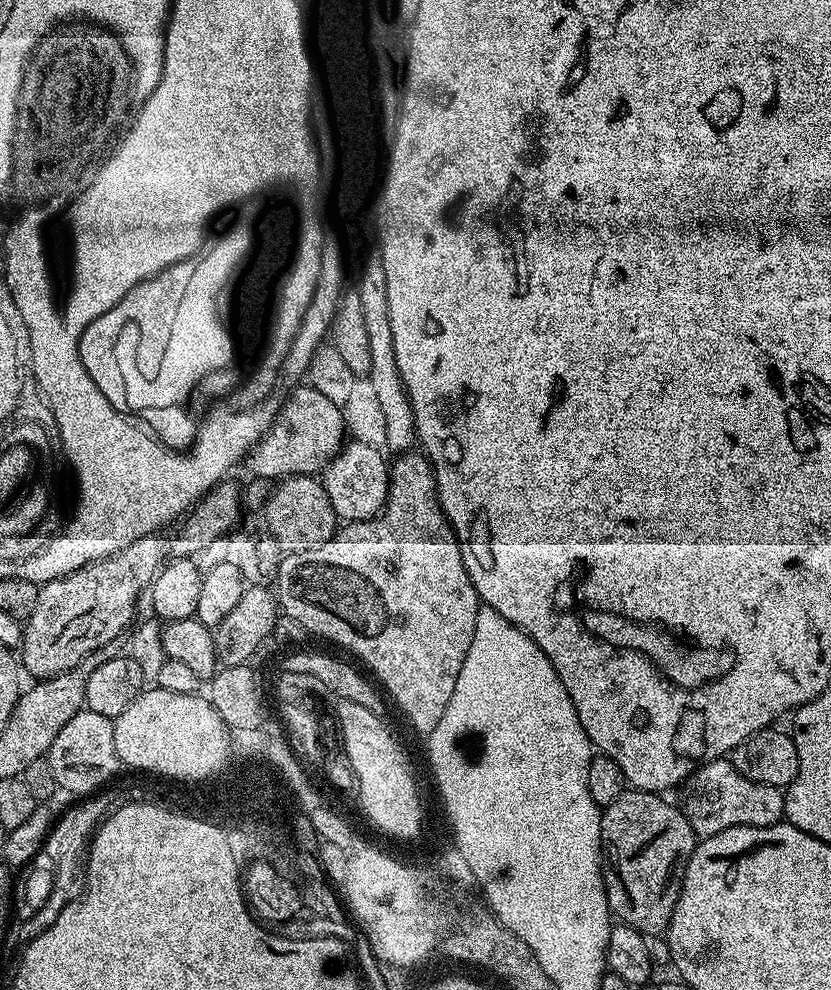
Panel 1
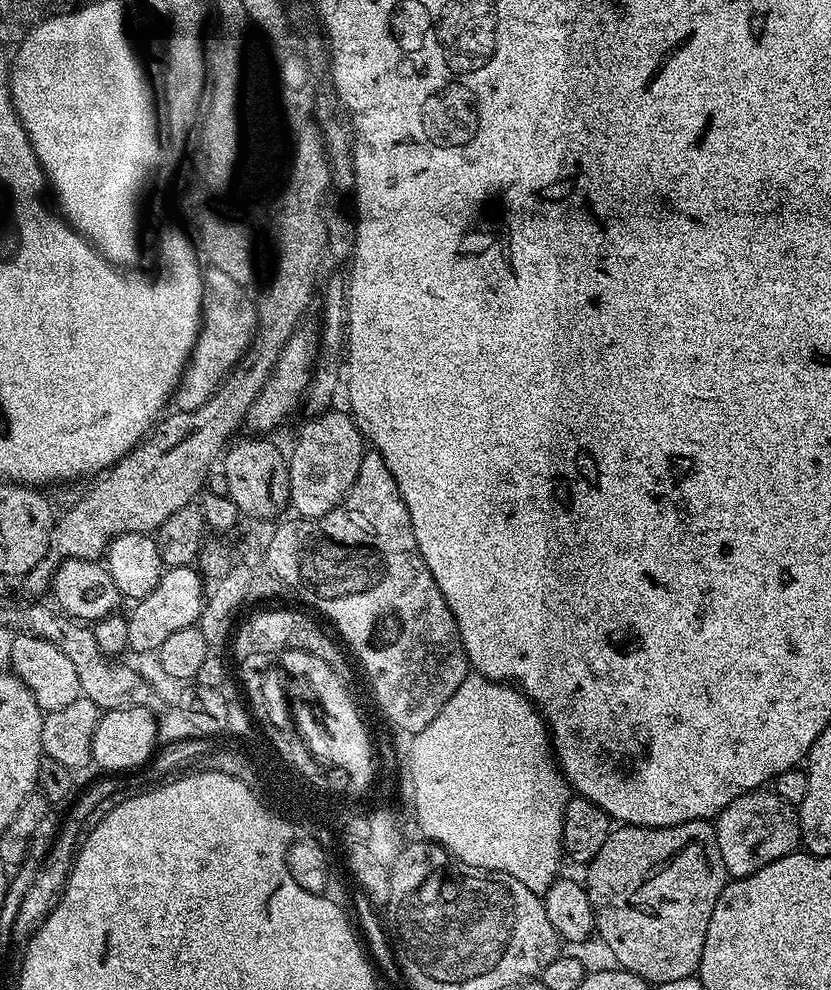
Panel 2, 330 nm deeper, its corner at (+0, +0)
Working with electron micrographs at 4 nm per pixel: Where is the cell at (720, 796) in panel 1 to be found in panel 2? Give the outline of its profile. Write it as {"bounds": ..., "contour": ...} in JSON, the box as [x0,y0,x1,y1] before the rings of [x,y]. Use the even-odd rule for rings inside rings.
{"bounds":[715,790,801,878],"contour":[[[753,790],[734,798],[734,802],[721,810],[720,815],[715,817],[716,837],[718,838],[718,850],[722,850],[722,862],[726,866],[729,877],[739,878],[749,876],[762,866],[770,866],[778,858],[786,858],[791,852],[801,847],[800,839],[800,814],[793,805],[787,804],[781,796],[772,790]]]}

